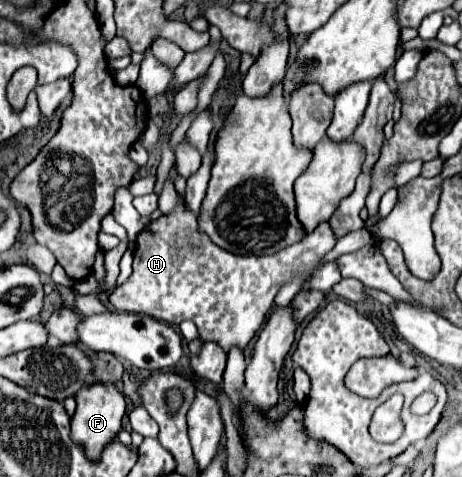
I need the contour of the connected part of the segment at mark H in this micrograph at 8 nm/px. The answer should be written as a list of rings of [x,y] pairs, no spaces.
[[[179,194],[179,204],[173,212],[149,222],[135,240],[133,252],[133,274],[131,278],[115,288],[109,296],[109,302],[119,312],[137,312],[151,318],[163,320],[167,324],[181,324],[183,320],[193,320],[203,342],[215,342],[225,352],[233,346],[245,348],[255,332],[265,322],[267,312],[273,306],[273,298],[279,288],[293,276],[307,276],[321,262],[321,258],[335,246],[335,234],[329,224],[319,224],[315,232],[307,234],[297,244],[291,244],[271,256],[235,256],[215,246],[207,236],[197,230],[197,214],[191,212],[185,204],[185,198]]]

